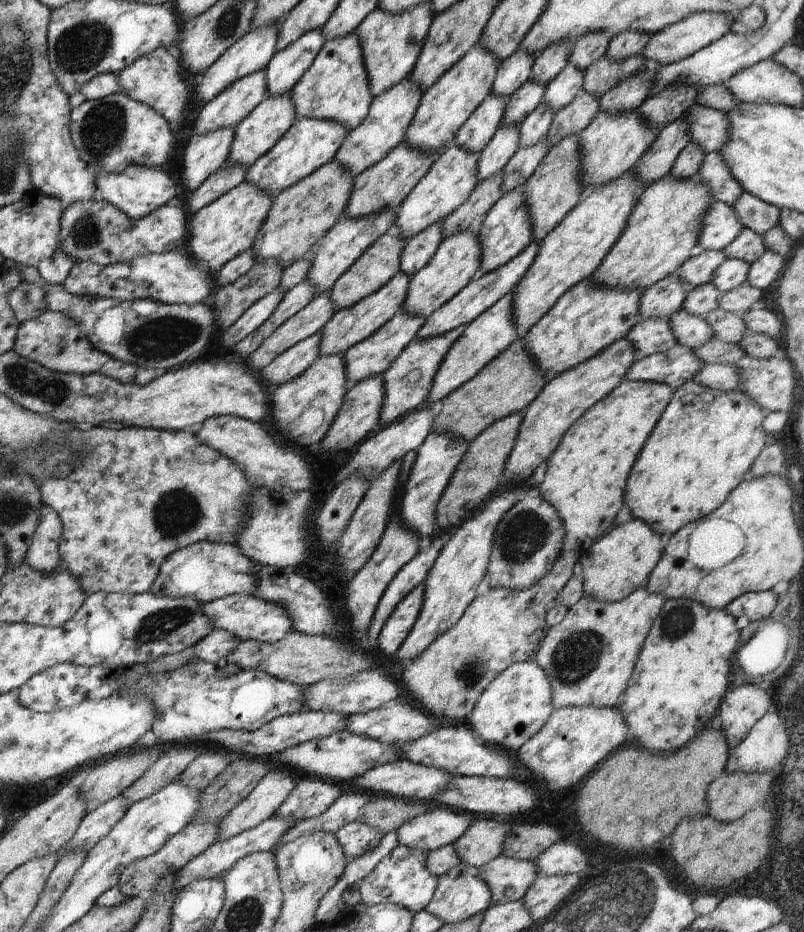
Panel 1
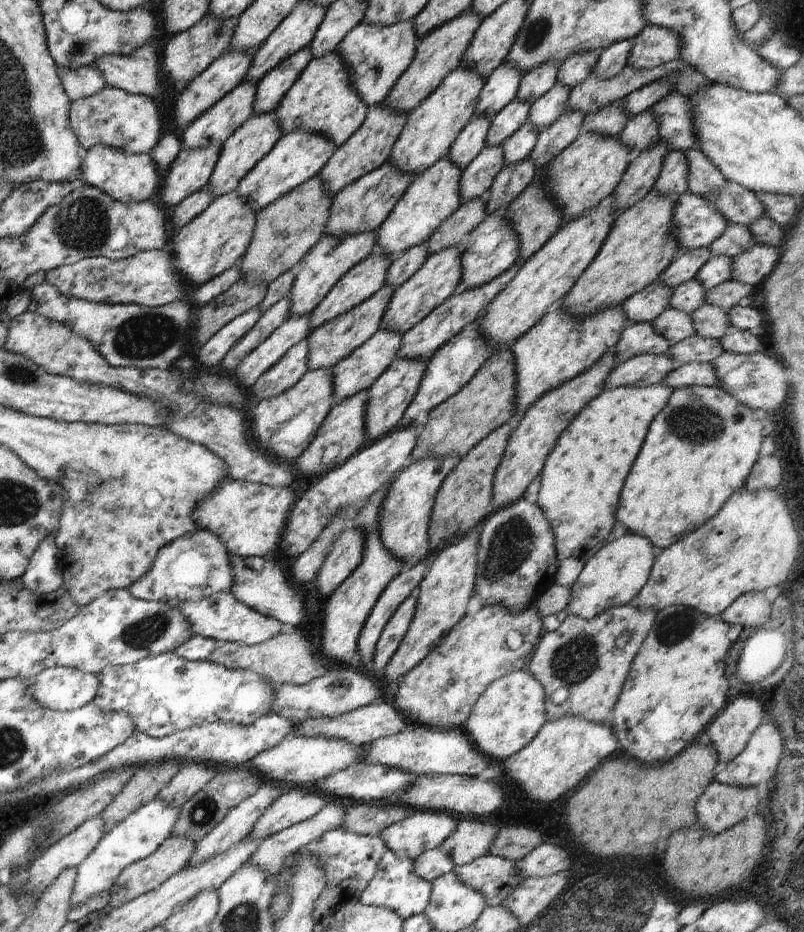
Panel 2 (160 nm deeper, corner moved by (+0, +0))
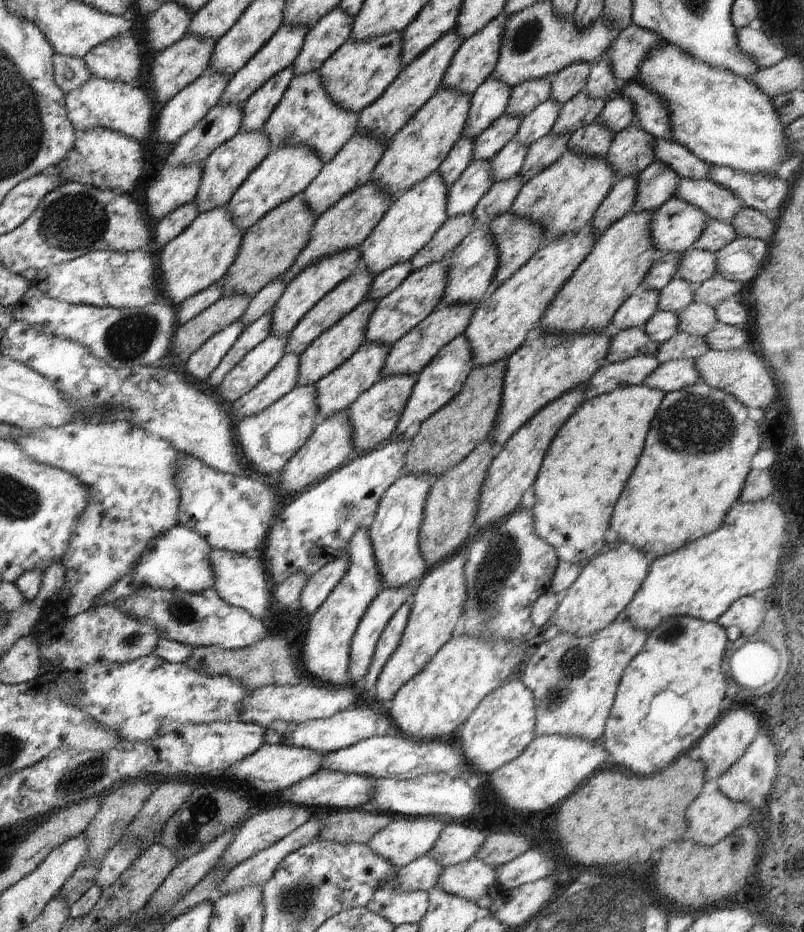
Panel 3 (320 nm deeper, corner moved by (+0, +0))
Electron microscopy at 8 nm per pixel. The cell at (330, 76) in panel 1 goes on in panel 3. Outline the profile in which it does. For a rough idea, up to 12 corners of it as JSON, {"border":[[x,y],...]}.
{"border":[[318,72],[295,76],[261,130],[327,163],[356,135]]}

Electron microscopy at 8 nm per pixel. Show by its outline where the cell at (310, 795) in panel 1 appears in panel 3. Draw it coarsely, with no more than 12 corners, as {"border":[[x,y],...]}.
{"border":[[285,803],[257,810],[239,826],[216,868],[234,868],[312,816]]}

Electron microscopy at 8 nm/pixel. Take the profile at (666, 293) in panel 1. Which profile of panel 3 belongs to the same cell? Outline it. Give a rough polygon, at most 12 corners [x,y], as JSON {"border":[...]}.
{"border":[[659,291],[632,295],[614,313],[620,329],[643,327],[657,311]]}

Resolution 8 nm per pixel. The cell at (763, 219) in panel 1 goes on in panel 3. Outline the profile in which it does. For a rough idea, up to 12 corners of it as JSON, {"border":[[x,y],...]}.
{"border":[[681,178],[675,196],[729,222],[743,204],[708,179]]}

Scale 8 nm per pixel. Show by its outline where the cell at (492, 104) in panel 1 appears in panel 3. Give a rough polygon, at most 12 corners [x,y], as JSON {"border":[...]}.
{"border":[[460,137],[437,170],[450,188],[472,162],[473,140]]}

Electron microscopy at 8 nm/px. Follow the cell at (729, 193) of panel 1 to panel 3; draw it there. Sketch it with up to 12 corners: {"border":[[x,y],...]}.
{"border":[[656,139],[656,161],[681,178],[706,179],[709,166],[678,141]]}

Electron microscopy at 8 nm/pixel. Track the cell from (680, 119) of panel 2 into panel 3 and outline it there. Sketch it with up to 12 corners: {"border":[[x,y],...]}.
{"border":[[636,79],[617,96],[633,103],[634,124],[656,139],[674,141],[659,95]]}

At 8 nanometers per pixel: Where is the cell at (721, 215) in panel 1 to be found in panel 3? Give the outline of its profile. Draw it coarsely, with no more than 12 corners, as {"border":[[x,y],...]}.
{"border":[[669,198],[651,214],[663,253],[693,246],[709,216]]}

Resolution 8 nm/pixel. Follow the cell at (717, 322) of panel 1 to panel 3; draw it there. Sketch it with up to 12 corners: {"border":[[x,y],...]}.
{"border":[[692,301],[678,331],[703,337],[719,322],[714,307]]}

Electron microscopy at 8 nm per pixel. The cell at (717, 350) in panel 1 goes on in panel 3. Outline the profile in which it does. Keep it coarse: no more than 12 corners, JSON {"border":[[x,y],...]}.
{"border":[[678,331],[658,347],[661,365],[694,360],[710,348],[703,337]]}

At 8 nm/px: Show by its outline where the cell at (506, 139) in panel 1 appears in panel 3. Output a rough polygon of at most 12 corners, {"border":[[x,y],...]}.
{"border":[[472,160],[447,192],[447,216],[472,212],[493,183]]}

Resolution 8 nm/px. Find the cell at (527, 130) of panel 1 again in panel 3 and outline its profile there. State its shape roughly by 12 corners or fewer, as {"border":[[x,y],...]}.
{"border":[[512,139],[490,160],[491,178],[507,181],[522,168],[527,148]]}

